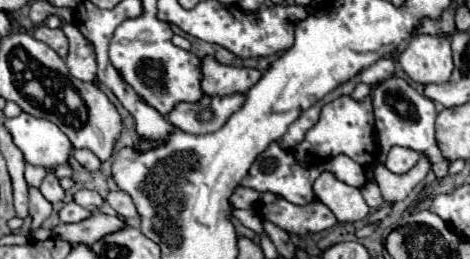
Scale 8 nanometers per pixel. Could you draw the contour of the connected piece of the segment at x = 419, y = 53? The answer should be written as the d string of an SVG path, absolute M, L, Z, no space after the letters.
M420 34L400 52L402 70L418 84L442 84L452 74L450 40L442 36Z

